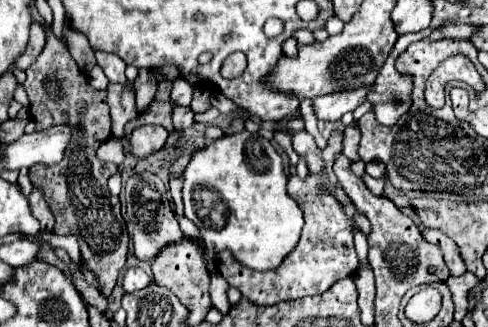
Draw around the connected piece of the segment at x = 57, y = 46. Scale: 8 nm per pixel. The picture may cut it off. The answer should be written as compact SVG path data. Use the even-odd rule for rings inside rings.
M47 30L47 44L35 64L27 70L27 80L23 84L29 100L31 100L31 116L37 124L37 130L45 130L47 126L69 122L75 126L71 146L65 152L65 158L55 166L31 166L29 176L37 188L43 190L45 202L55 216L55 234L73 234L77 236L81 248L81 262L87 270L91 270L99 280L99 292L109 298L119 272L127 260L129 236L125 230L125 222L121 218L121 204L117 196L111 196L107 190L107 180L119 168L111 162L101 162L95 156L95 150L101 142L111 136L111 116L107 106L107 90L95 90L87 76L77 68L65 44ZM45 80L59 84L59 98L51 100L45 92Z

